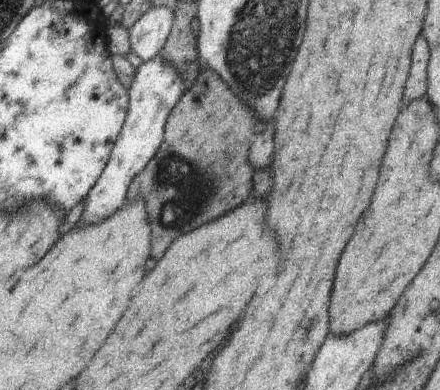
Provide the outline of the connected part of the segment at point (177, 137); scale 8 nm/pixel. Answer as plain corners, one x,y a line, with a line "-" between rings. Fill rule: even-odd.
213,70
200,74
199,81
184,95
173,110
166,127
166,140
158,156
132,183
128,199
131,204
145,200
153,223
153,257
163,259
173,241
197,227
219,219
245,205
253,193
255,167
249,163
251,145
257,139
257,117
248,106

